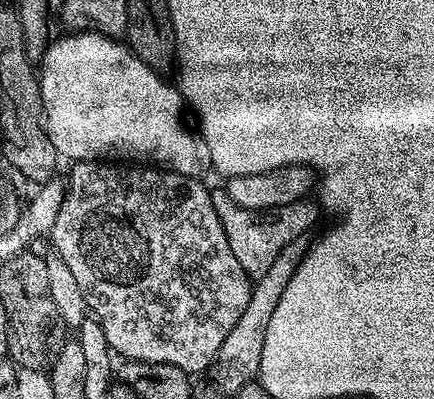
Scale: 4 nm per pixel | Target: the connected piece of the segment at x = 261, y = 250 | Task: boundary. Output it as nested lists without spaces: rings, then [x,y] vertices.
[[[226,191],[212,192],[211,198],[213,211],[217,211],[217,219],[221,219],[225,239],[229,239],[229,248],[233,250],[237,263],[241,263],[241,267],[252,279],[265,275],[265,271],[273,266],[273,261],[286,244],[292,243],[293,239],[310,230],[310,225],[315,221],[315,209],[317,210],[316,202],[311,199],[289,203],[276,209],[265,209],[262,213],[258,213],[245,207],[237,207],[237,203],[229,199]]]

